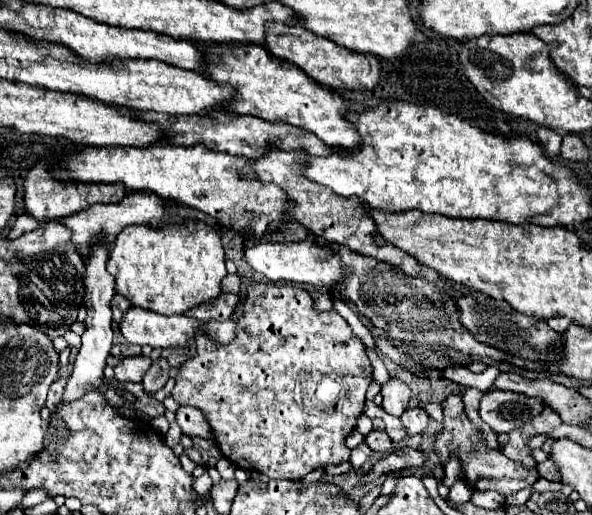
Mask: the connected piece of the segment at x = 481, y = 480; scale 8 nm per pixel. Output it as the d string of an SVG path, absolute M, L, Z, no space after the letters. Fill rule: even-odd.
M456 394L448 396L442 402L442 408L444 408L444 428L436 436L434 448L436 448L442 464L446 464L450 454L456 454L456 450L458 450L458 458L462 462L466 484L472 490L496 490L502 496L510 496L522 488L530 488L540 478L538 470L526 470L526 466L518 466L518 462L510 462L510 458L506 458L500 450L488 450L482 444L476 428L470 424L470 420L464 414L462 396L456 396Z

